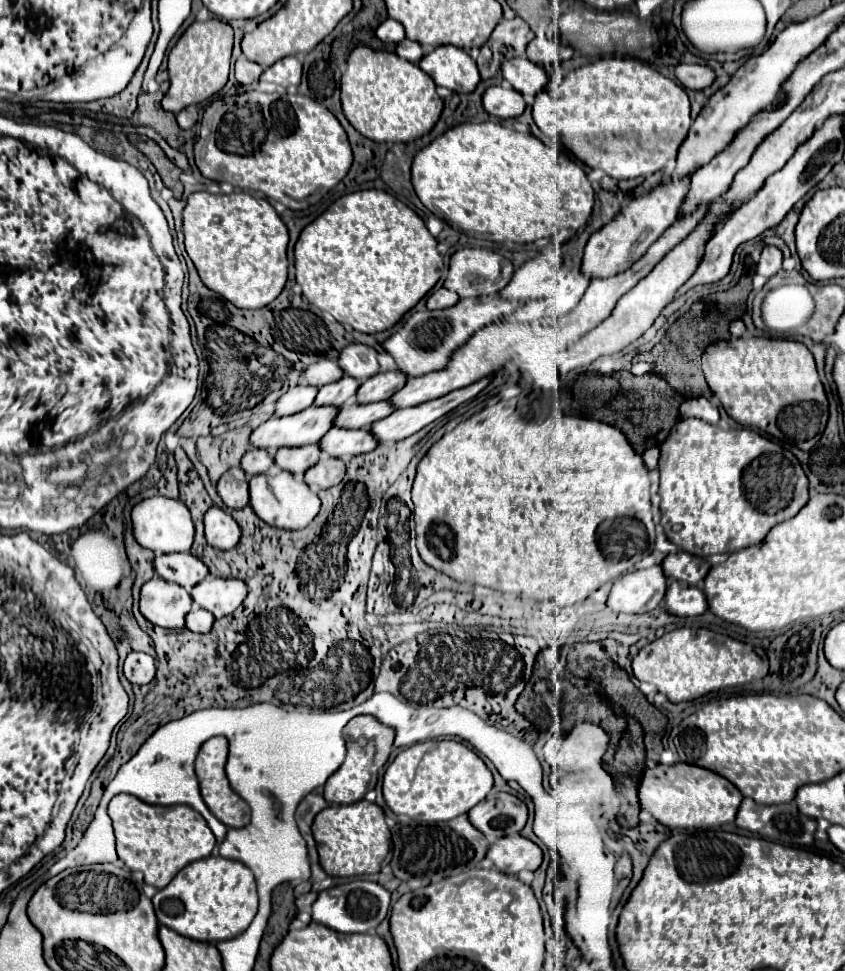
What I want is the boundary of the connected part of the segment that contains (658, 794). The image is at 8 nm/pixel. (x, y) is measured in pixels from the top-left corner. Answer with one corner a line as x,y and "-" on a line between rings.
656,764
646,768
638,784
640,808
650,812
666,828
712,828
732,822
742,802
740,790
726,778
692,764

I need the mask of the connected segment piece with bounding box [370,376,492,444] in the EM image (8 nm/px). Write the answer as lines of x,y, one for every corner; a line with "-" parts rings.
492,376
474,382
466,388
454,390
442,398
424,402
416,408
404,408
404,410
394,410
390,416
374,422
370,426
372,436
378,440
378,444
386,444
386,442
398,442
404,440
408,436
412,436
414,432
422,430
424,426
428,426
430,422
438,420
440,416
448,414
452,408
456,408
458,404
474,398
482,388
486,388
486,384
492,380

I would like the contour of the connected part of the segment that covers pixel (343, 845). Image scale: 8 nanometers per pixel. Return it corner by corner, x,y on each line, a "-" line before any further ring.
360,800
348,806
330,806
314,818
312,832
318,846
320,866
328,876
346,878
360,874
376,874
392,860
390,830
378,804

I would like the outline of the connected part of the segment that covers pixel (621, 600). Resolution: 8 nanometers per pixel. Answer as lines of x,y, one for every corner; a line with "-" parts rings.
660,566
634,570
614,582
606,606
612,612
642,614
658,608
666,594
666,576

